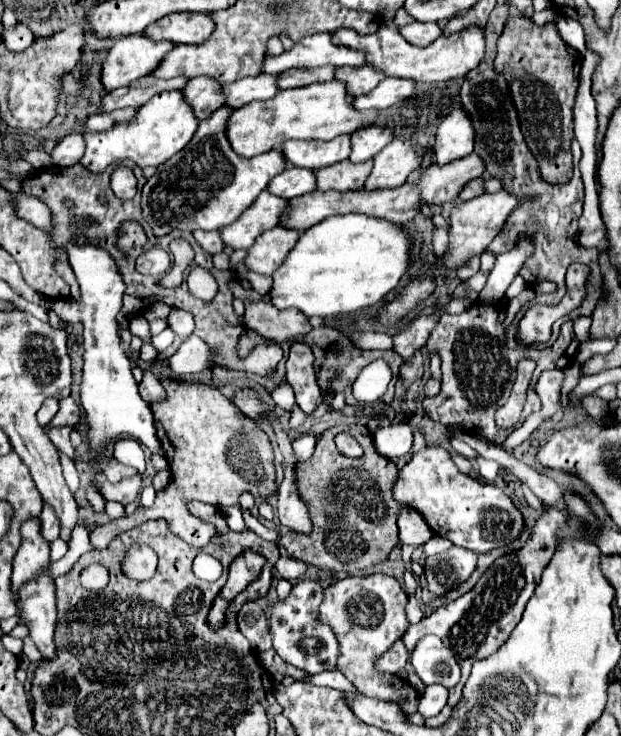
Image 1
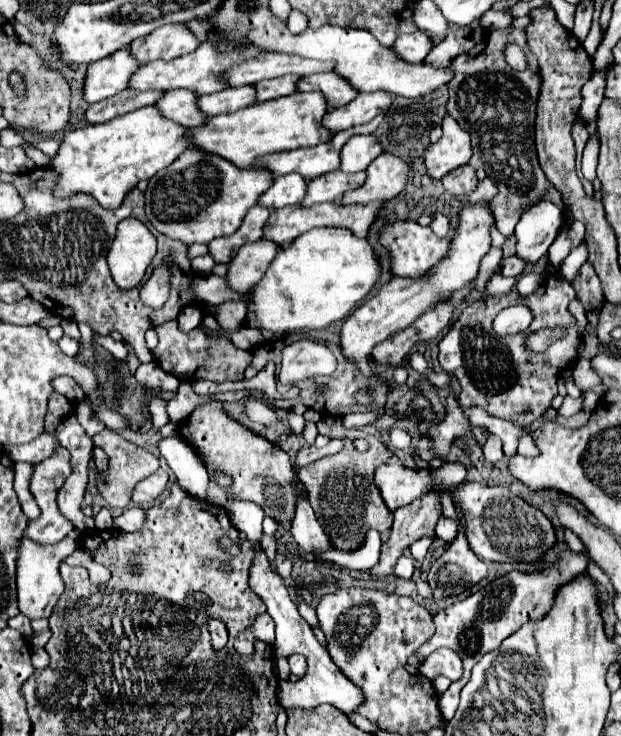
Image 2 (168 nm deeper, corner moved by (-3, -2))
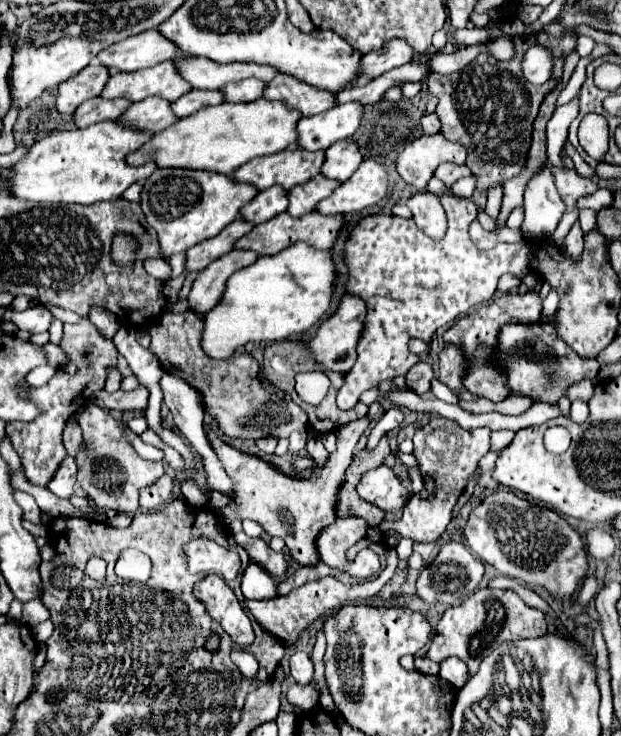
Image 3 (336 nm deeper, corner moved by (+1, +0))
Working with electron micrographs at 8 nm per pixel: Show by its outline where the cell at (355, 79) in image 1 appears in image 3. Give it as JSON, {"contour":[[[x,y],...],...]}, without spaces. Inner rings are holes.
{"contour":[[[280,74],[266,84],[264,98],[282,100],[288,108],[296,108],[304,116],[314,116],[336,106],[336,94],[322,88],[312,88],[310,84],[300,84],[300,80]]]}

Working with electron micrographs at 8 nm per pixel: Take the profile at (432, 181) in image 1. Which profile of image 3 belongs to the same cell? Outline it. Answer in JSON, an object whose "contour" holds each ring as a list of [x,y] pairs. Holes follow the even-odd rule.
{"contour":[[[314,210],[312,214],[304,214],[300,218],[294,218],[294,216],[288,216],[288,212],[282,212],[280,216],[274,216],[272,220],[264,222],[264,224],[256,224],[244,238],[238,240],[236,248],[254,250],[260,256],[266,256],[266,254],[270,256],[270,254],[276,254],[276,252],[288,248],[290,244],[294,244],[298,240],[306,240],[312,246],[326,250],[326,248],[332,248],[334,242],[338,240],[342,226],[344,226],[344,216],[324,216]]]}

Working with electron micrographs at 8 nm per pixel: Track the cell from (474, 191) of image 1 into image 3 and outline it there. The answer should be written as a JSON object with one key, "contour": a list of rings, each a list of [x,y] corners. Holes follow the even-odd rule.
{"contour":[[[440,164],[438,166],[438,170],[434,172],[434,176],[436,178],[440,178],[448,188],[456,182],[456,180],[460,180],[460,178],[466,178],[466,176],[470,176],[472,172],[470,172],[470,168],[466,166],[466,164]]]}

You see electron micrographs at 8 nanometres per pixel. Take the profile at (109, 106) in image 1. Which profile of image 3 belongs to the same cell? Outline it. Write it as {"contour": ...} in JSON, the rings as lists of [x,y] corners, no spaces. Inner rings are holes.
{"contour":[[[102,96],[90,98],[84,104],[80,104],[78,110],[74,112],[76,124],[78,124],[78,128],[88,128],[88,126],[102,122],[102,120],[120,118],[128,110],[130,104],[132,102],[124,100],[124,98],[114,98],[114,100],[104,100]]]}

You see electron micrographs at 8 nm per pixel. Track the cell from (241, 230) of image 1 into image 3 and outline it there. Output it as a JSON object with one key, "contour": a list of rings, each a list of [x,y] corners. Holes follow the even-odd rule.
{"contour":[[[238,218],[232,224],[228,224],[220,234],[192,246],[186,252],[186,270],[188,272],[196,272],[196,270],[204,270],[212,260],[216,260],[218,256],[234,250],[236,240],[240,240],[242,236],[246,236],[252,230],[252,224],[246,224],[246,220]]]}

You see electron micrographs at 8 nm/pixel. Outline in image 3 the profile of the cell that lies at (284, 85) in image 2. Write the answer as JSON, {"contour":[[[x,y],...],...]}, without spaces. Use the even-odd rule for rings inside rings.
{"contour":[[[248,78],[248,80],[240,80],[240,84],[226,84],[222,90],[228,102],[254,102],[262,98],[260,92],[264,92],[264,82],[256,78]]]}

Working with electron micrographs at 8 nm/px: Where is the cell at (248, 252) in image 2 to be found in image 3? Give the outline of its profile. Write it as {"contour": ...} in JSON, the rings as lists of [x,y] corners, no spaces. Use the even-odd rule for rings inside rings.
{"contour":[[[232,250],[232,252],[224,254],[224,256],[220,256],[218,260],[214,260],[212,264],[208,264],[198,274],[198,278],[192,284],[192,290],[188,294],[190,308],[198,316],[204,316],[212,306],[216,306],[220,302],[220,296],[224,294],[224,288],[226,288],[228,278],[236,270],[254,264],[256,260],[258,260],[258,254],[256,252]]]}

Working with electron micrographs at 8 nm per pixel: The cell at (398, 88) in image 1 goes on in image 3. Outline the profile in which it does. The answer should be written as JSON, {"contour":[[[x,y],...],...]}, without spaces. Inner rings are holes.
{"contour":[[[338,104],[320,116],[304,116],[298,122],[298,146],[304,150],[326,150],[338,140],[350,138],[362,120],[364,104]]]}

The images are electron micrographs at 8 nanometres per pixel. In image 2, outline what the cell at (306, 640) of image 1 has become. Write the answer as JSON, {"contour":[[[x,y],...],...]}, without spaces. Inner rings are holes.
{"contour":[[[292,654],[288,660],[290,660],[290,670],[292,670],[292,674],[298,676],[298,678],[302,678],[302,676],[306,674],[304,656],[302,656],[302,654]]]}

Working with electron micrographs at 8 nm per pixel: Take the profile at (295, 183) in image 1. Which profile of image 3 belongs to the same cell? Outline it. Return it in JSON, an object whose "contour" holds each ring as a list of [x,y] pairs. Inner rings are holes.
{"contour":[[[266,188],[264,192],[258,192],[258,196],[240,210],[240,216],[248,222],[262,224],[278,216],[286,208],[288,208],[288,192],[284,192],[284,188]]]}

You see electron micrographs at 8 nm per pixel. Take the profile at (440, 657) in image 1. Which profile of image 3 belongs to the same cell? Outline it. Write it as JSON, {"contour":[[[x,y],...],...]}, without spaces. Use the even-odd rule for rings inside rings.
{"contour":[[[444,658],[440,662],[440,678],[448,680],[454,686],[464,686],[466,684],[466,664],[460,658]]]}

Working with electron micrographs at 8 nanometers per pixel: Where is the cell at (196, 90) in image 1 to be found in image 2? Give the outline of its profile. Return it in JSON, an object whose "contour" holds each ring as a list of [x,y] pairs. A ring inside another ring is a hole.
{"contour":[[[170,90],[170,92],[164,92],[164,96],[156,100],[154,106],[164,118],[174,120],[180,126],[194,128],[206,122],[206,118],[200,116],[200,110],[196,110],[196,98],[198,96],[188,94],[188,90]]]}

